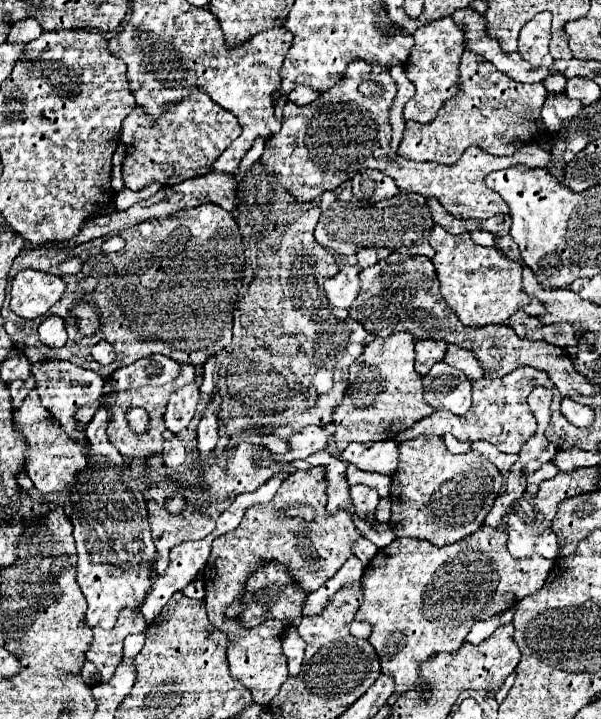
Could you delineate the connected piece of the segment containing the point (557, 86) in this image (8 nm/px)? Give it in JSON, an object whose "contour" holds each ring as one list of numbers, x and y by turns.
{"contour":[[554,74,544,80,544,86,548,92,564,92,564,86,566,86,564,82,566,82,566,78,562,78,562,74]]}

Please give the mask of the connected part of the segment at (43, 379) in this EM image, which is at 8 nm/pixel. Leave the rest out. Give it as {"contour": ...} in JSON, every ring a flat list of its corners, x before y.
{"contour":[[50,360,50,362,36,362,32,366,32,378,36,380,36,392,40,394,40,400,42,400,42,406,46,410,52,412,52,416,56,416,56,420,62,424,62,428,66,430,66,434,76,434,76,438,80,438,80,434,84,432,78,432,74,430,76,426,76,420,74,420,74,412,88,404,88,402,94,402,102,396,102,386,104,386,104,380,94,374,94,372,86,372,78,366,72,366,70,362,62,362,62,360]]}

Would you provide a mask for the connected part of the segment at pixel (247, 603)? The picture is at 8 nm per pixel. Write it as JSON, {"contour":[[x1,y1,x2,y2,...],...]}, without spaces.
{"contour":[[266,562,262,564,254,574,248,576,246,582,246,590,242,594,240,600,234,600,228,608,226,608,226,616,228,618,238,618,242,622,244,628,254,628,266,620,282,620,288,626,298,626,300,618,302,618,302,606,304,606,306,594,304,590,294,582,294,578,290,578,290,572,284,564,276,564,276,562]]}

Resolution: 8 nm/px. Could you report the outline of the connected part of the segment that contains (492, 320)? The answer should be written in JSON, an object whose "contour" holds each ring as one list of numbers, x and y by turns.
{"contour":[[434,226,428,238,434,248,432,264,436,268,440,282,440,292,448,306,456,312,456,316,468,326,484,326,506,322,518,310,524,310,530,316,538,316,544,312,544,306,522,290,520,264,510,258,504,258,502,252,492,246,484,248,472,242,470,234,448,234,442,226]]}

